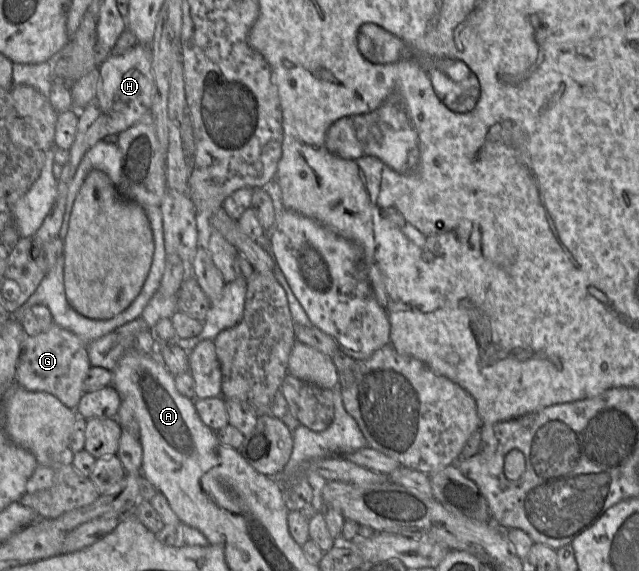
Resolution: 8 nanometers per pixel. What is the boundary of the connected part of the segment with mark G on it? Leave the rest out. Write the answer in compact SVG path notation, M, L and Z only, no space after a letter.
M55 323L35 336L26 336L16 368L16 383L31 392L46 392L57 397L66 407L76 410L85 377L91 368L86 344L74 333Z

